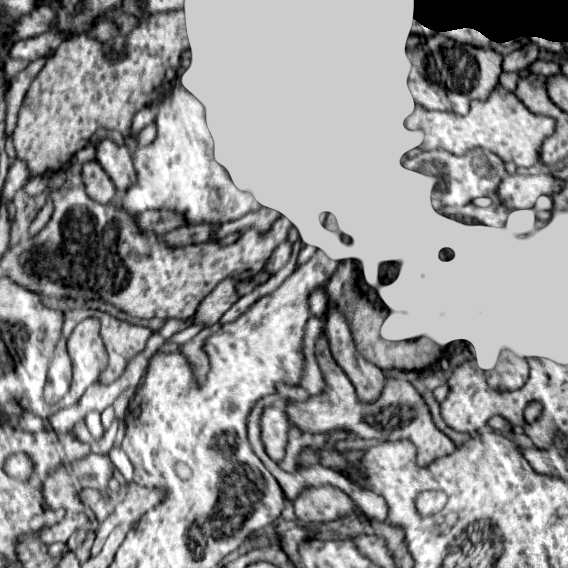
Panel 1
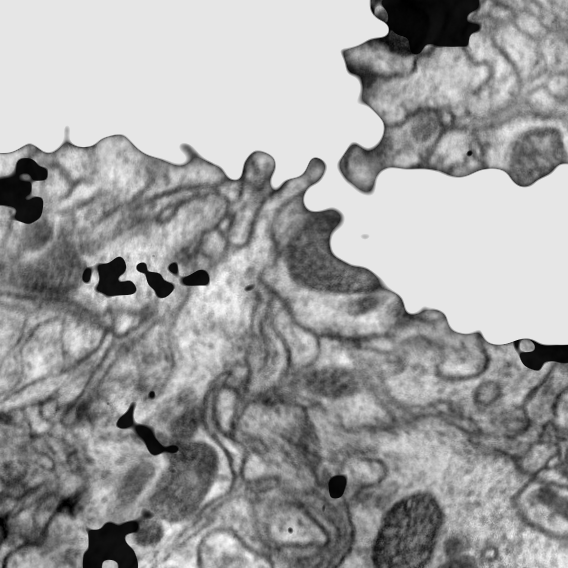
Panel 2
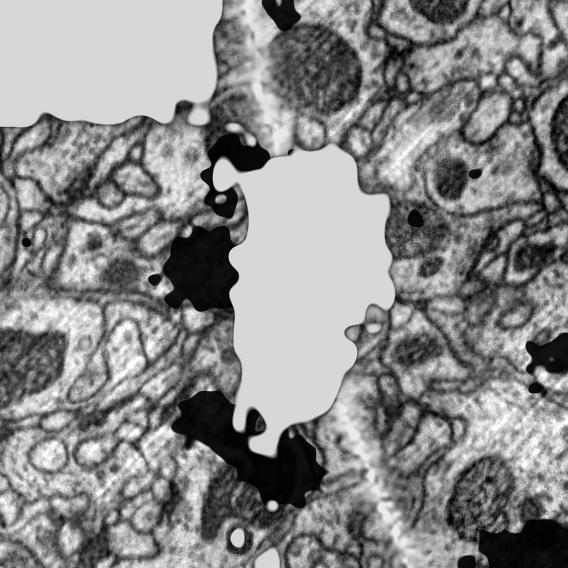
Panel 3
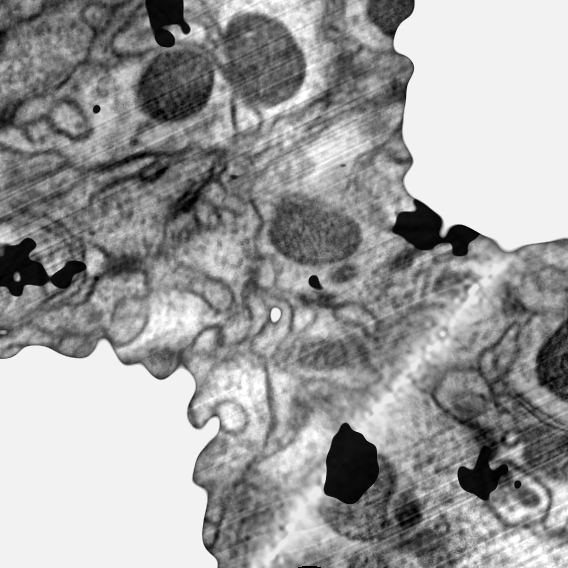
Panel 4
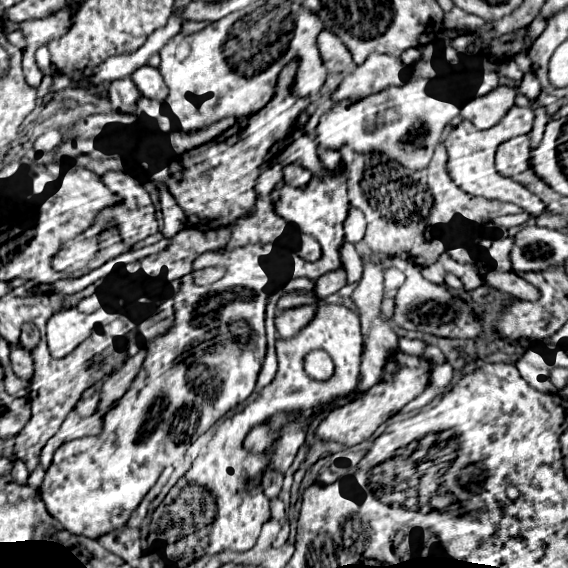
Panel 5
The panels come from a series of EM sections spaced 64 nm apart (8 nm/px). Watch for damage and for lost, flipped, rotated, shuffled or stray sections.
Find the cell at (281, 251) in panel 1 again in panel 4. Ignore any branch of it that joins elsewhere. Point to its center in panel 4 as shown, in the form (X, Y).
(207, 215)

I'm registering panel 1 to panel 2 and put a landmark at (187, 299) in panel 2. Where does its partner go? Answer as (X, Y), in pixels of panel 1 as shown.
(242, 315)

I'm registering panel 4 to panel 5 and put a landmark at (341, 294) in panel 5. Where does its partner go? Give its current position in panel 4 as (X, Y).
(248, 342)

